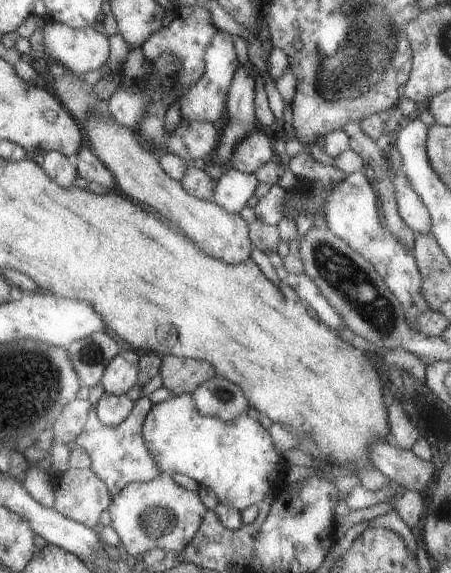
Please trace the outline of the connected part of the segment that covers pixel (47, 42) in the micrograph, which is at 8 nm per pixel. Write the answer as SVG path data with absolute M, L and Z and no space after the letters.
M48 18L44 25L42 34L45 56L54 59L64 69L82 76L105 63L108 37L91 26L72 28Z

